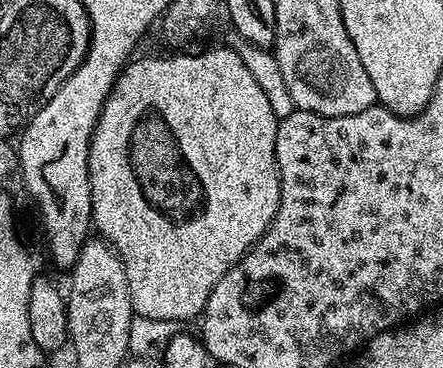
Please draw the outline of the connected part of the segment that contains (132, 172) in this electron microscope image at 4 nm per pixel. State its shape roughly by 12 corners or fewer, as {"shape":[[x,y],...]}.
{"shape":[[242,54],[124,66],[91,222],[182,324],[279,208]]}

